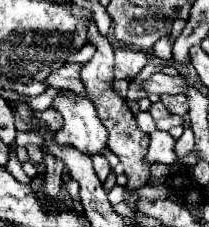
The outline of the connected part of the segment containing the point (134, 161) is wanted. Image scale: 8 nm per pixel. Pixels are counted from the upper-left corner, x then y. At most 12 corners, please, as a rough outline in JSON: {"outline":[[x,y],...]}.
{"outline":[[92,22],[96,46],[80,80],[124,164],[128,190],[148,184],[144,134],[112,88],[114,48]]}

